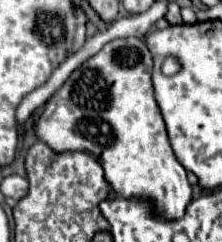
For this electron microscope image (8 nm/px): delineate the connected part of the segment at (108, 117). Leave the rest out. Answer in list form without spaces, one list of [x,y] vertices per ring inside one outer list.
[[[125,37],[105,43],[99,53],[95,53],[81,67],[77,67],[63,83],[63,87],[49,97],[47,105],[33,125],[33,133],[39,141],[47,143],[57,153],[91,153],[103,165],[105,179],[111,183],[115,193],[119,193],[121,197],[153,199],[161,217],[179,219],[185,215],[185,207],[191,201],[191,185],[187,179],[187,169],[179,163],[179,159],[175,159],[173,147],[169,143],[167,129],[153,95],[151,67],[151,51],[143,37]]]

